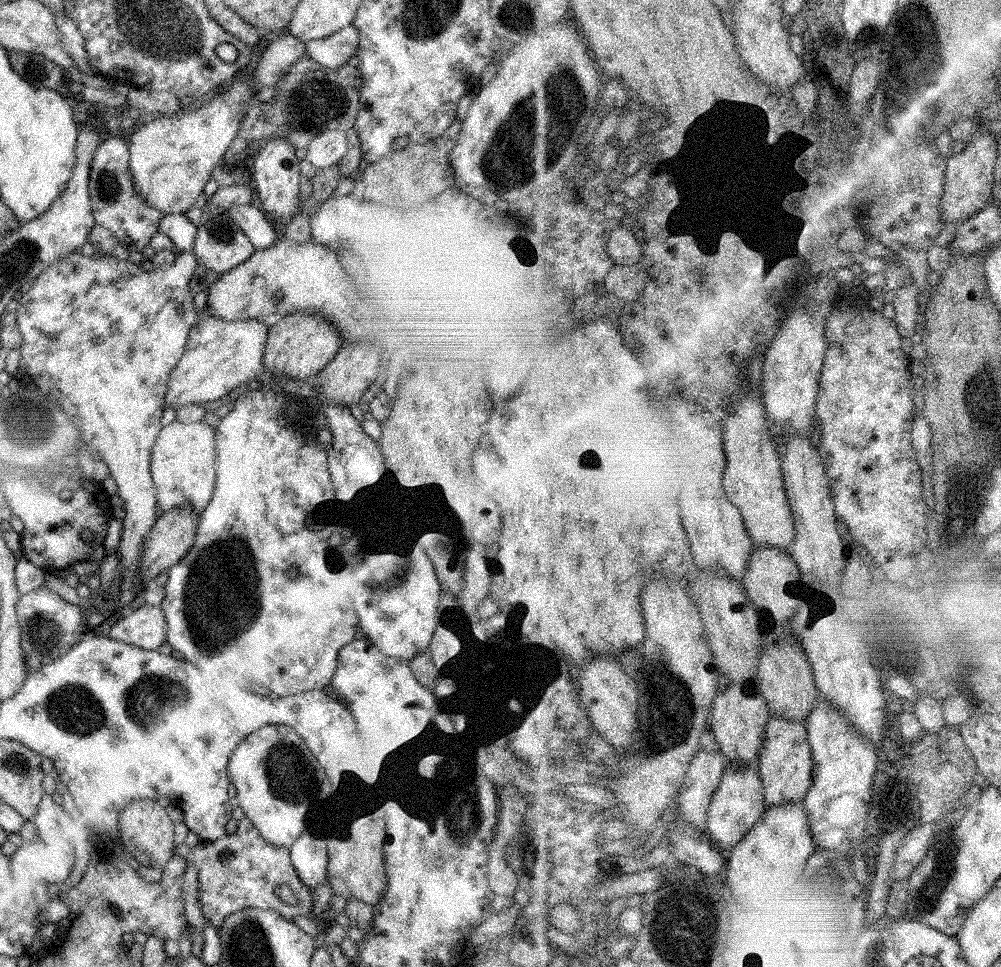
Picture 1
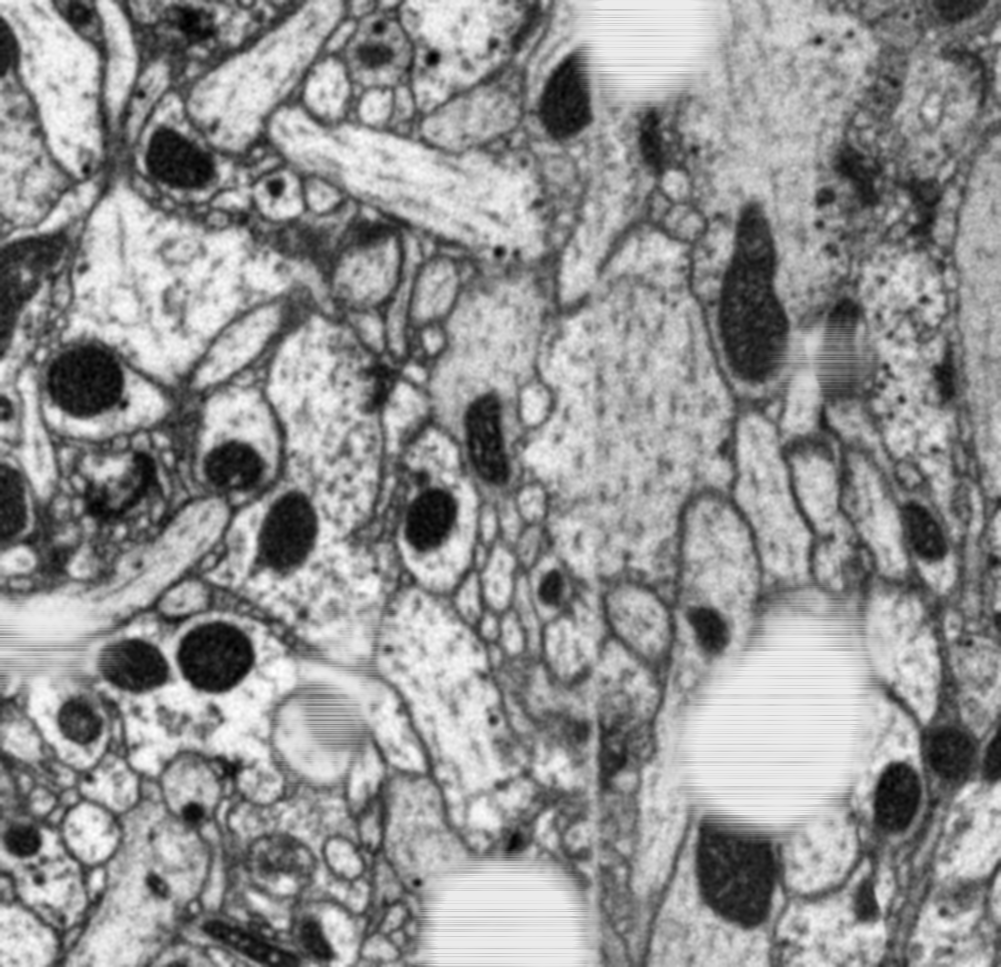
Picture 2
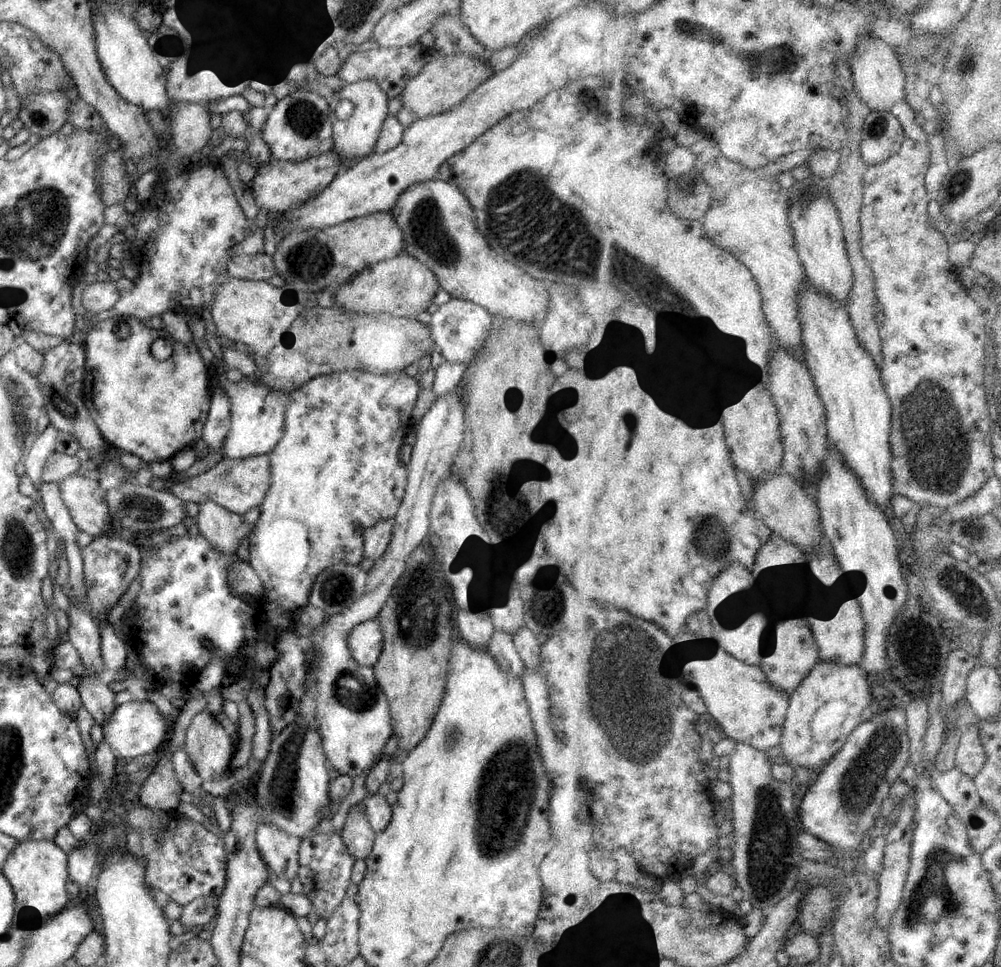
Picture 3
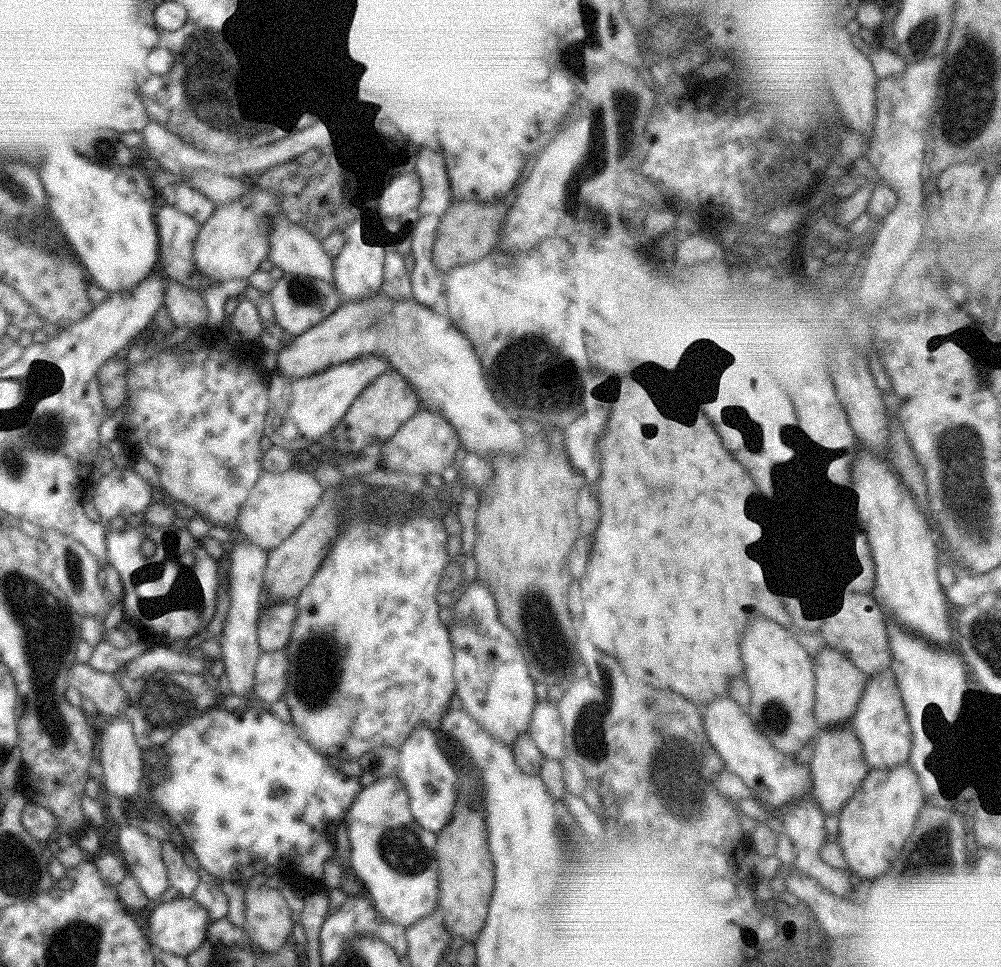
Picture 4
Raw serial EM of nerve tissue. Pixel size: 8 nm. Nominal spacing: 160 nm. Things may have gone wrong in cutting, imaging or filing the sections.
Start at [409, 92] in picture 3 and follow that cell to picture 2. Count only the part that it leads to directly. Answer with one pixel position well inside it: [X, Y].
[471, 119]

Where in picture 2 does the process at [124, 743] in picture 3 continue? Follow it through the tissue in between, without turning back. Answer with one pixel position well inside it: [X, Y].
[90, 832]

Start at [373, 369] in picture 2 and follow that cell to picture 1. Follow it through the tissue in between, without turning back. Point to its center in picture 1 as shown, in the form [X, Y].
[230, 607]

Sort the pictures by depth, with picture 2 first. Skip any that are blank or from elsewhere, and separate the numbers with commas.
2, 1, 4, 3

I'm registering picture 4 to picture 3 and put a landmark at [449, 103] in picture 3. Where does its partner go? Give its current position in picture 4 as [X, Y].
[451, 265]

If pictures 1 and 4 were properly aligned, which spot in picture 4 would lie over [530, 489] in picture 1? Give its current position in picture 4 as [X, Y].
[612, 500]

